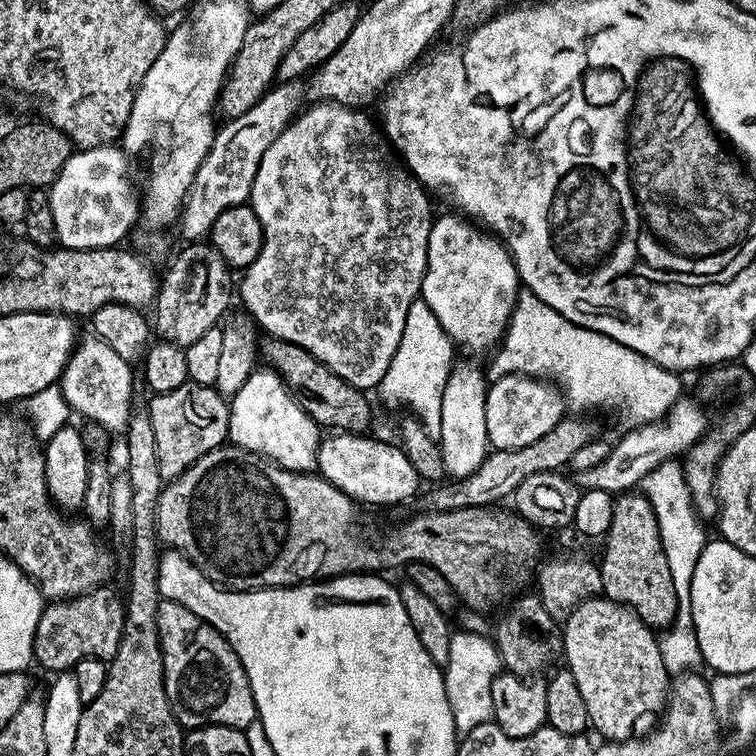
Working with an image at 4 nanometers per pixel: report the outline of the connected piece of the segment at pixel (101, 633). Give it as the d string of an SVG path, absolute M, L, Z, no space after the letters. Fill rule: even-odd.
M101 586L73 600L53 600L38 618L32 655L35 663L59 674L86 658L109 661L118 650L124 629L125 601L112 586Z

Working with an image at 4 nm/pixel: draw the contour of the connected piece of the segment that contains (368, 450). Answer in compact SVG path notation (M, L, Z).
M368 434L329 436L332 436L329 440L327 437L320 441L320 449L316 452L316 468L319 475L356 501L357 505L400 504L421 491L420 475L414 466L410 466L410 458L406 458L406 454L395 443L383 444L380 440L371 440Z

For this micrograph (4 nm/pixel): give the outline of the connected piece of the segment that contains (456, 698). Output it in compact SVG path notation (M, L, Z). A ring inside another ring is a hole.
M466 608L459 616L461 626L470 632L457 631L453 635L450 642L450 658L442 666L442 671L446 698L454 714L454 726L457 733L463 734L474 730L474 726L482 726L492 720L494 698L490 698L490 690L494 678L501 675L502 665L495 643L485 635L486 624L484 628L483 618L485 615L477 609ZM483 630L485 637L482 634Z

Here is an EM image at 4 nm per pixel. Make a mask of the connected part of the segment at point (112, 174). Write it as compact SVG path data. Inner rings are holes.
M104 145L75 151L67 160L62 172L49 188L54 224L59 245L70 249L111 248L121 240L140 216L140 200L130 182L130 160L127 153L117 145Z

